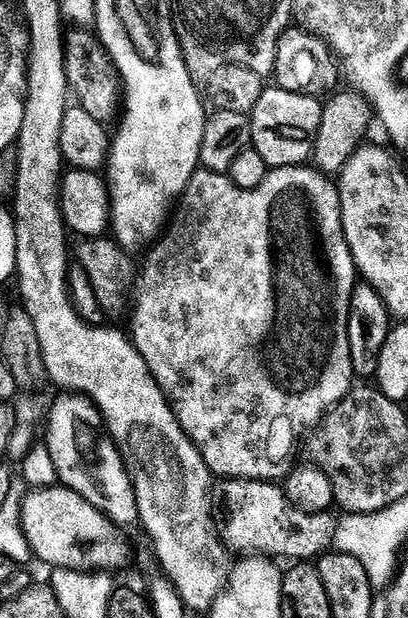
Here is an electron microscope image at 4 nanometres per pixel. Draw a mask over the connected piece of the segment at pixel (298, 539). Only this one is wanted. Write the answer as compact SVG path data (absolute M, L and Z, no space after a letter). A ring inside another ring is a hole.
M223 478L214 483L213 494L216 499L222 498L229 516L224 545L231 554L237 552L239 556L256 554L276 559L289 558L291 562L307 562L316 559L325 550L323 548L330 545L335 534L336 519L330 513L310 517L311 530L293 532L289 524L275 528L277 522L289 514L289 507L284 489L270 481Z

